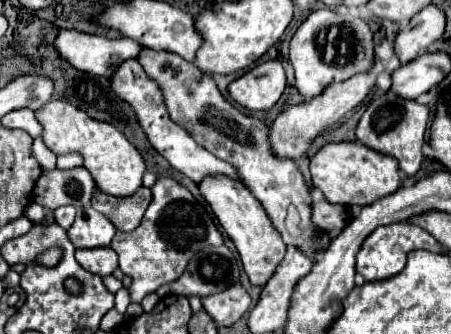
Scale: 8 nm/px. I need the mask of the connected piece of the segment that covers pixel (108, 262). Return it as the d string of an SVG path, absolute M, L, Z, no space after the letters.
M112 248L76 250L76 260L80 266L98 276L108 276L118 268L118 254Z

